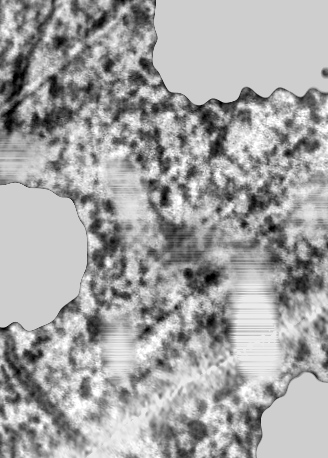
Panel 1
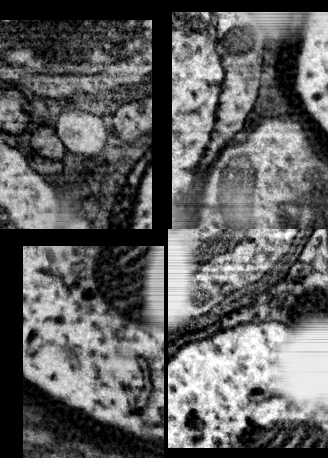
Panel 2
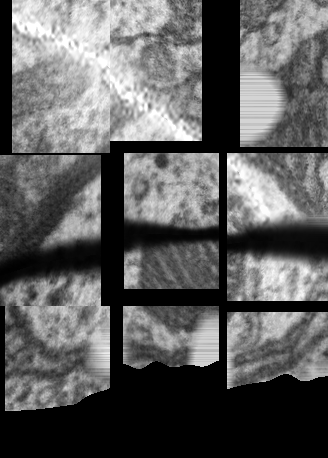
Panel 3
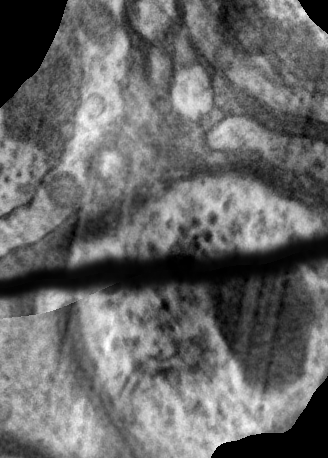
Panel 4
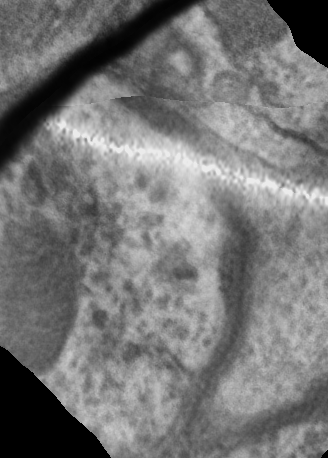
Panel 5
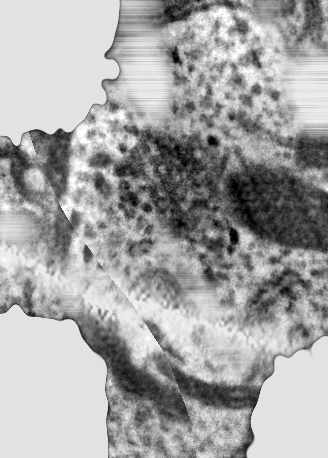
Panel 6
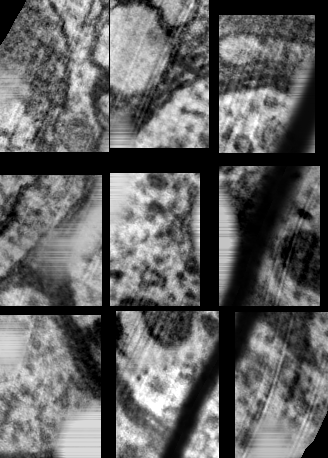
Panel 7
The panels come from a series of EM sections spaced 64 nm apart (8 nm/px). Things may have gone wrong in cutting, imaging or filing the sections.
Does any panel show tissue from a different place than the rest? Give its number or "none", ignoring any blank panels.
1

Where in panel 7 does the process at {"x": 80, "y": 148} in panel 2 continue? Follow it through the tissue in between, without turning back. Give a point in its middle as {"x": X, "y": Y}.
{"x": 175, "y": 1}

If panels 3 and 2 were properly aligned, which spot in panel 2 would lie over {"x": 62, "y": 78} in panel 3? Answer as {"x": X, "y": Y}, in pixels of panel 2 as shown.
{"x": 234, "y": 190}

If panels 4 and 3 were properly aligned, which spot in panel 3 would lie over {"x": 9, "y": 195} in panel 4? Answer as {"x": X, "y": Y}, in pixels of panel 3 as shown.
{"x": 113, "y": 19}

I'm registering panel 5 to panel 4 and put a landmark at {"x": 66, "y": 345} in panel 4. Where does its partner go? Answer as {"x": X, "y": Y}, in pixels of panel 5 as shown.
{"x": 233, "y": 319}

